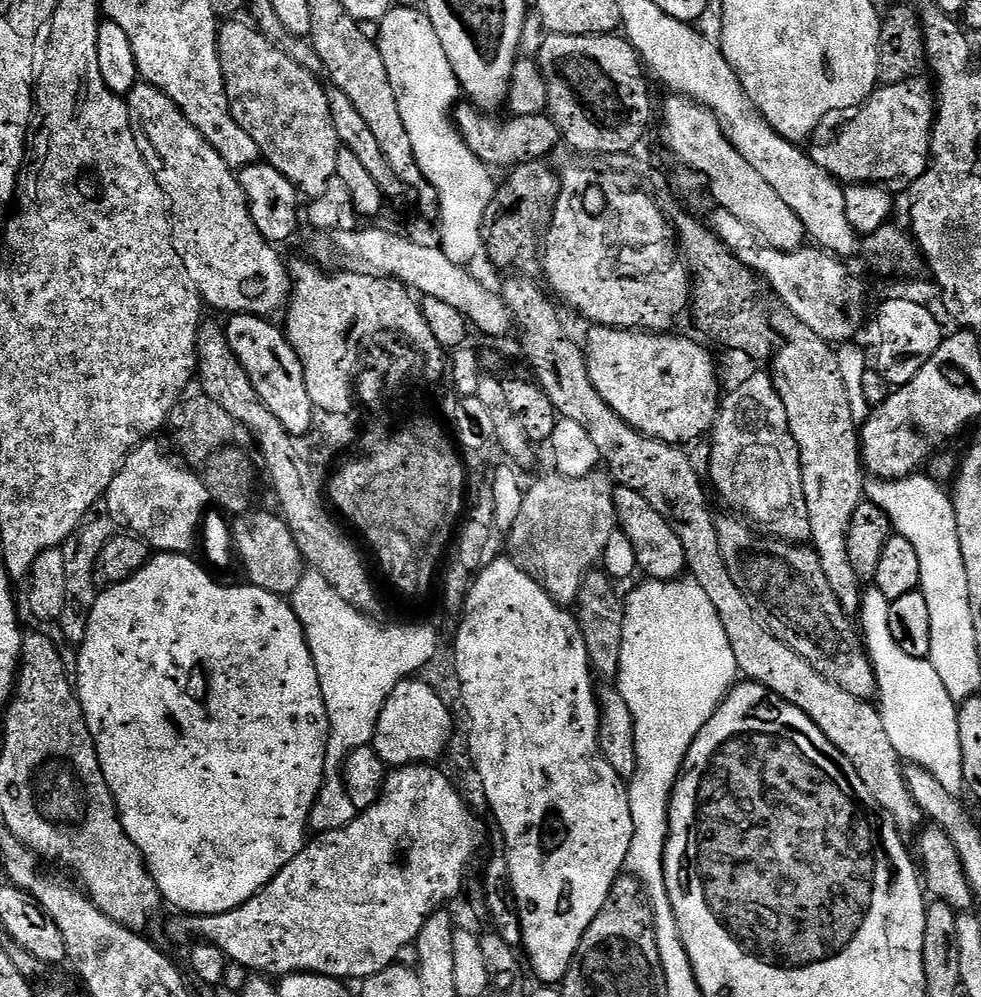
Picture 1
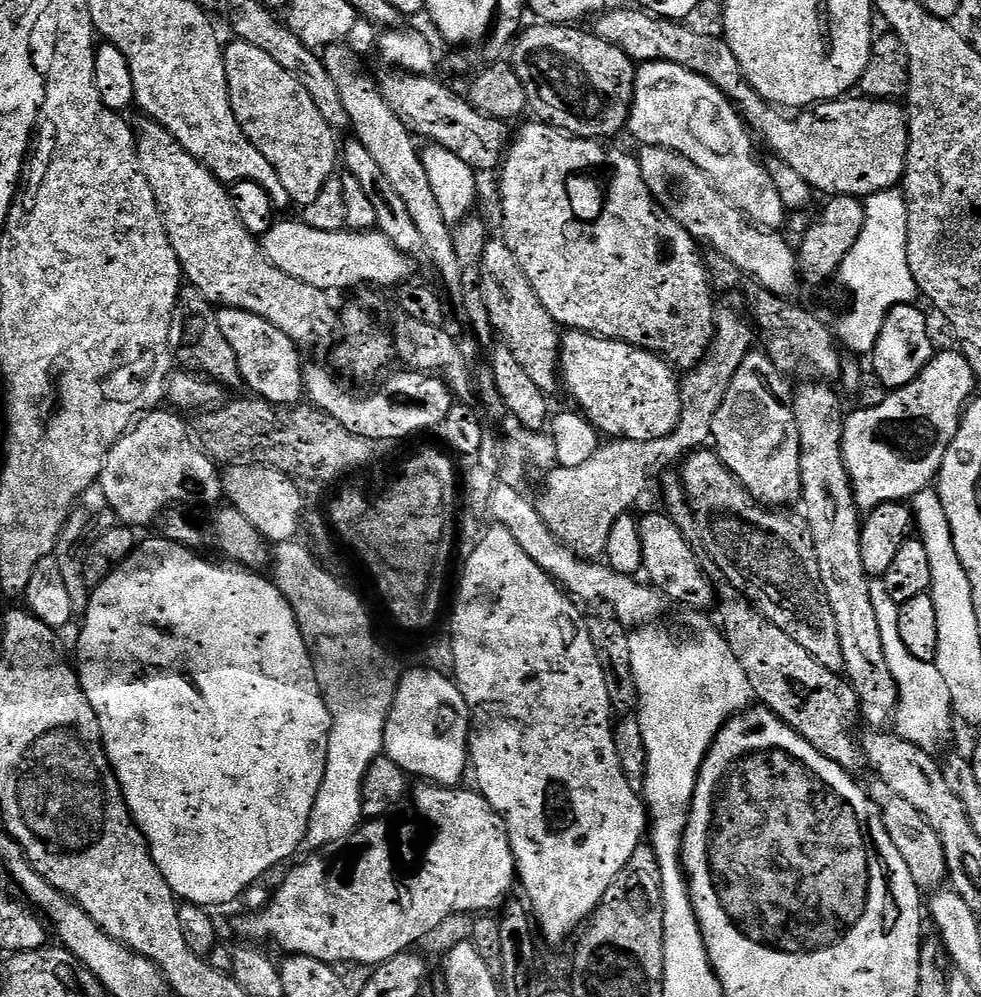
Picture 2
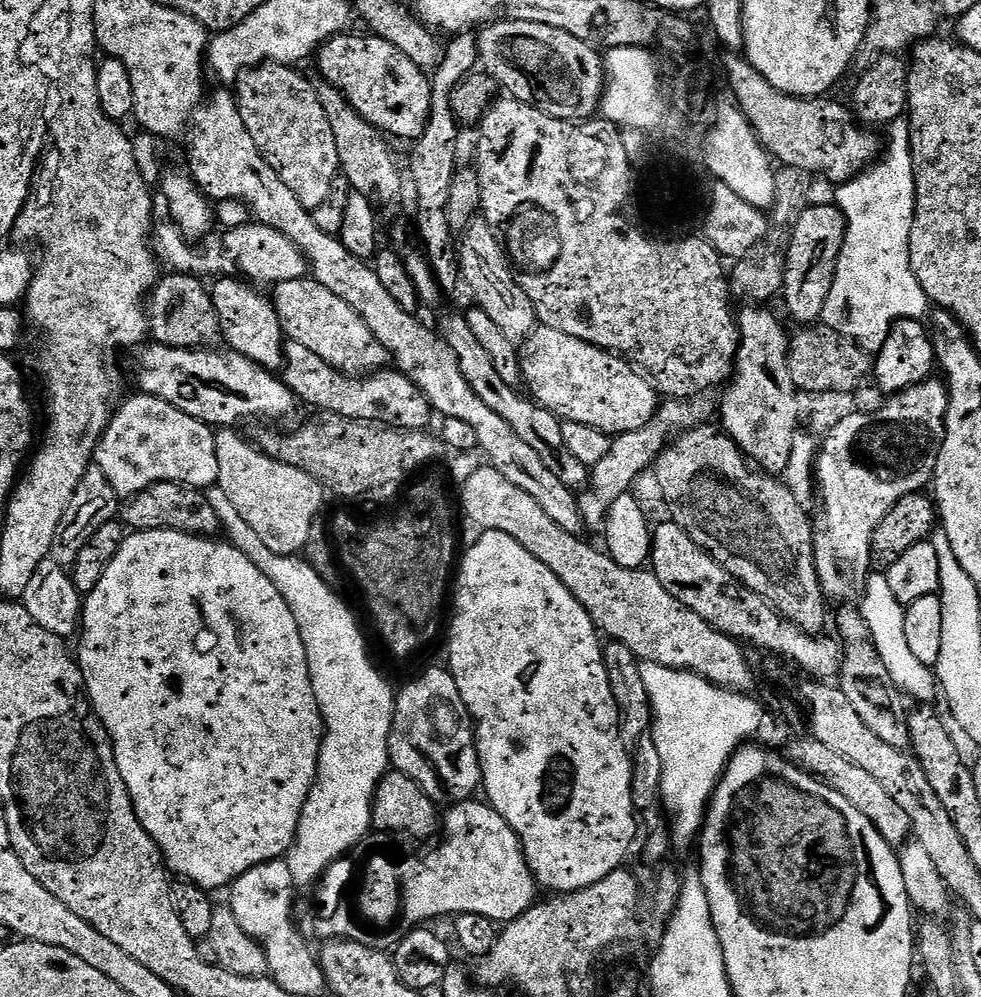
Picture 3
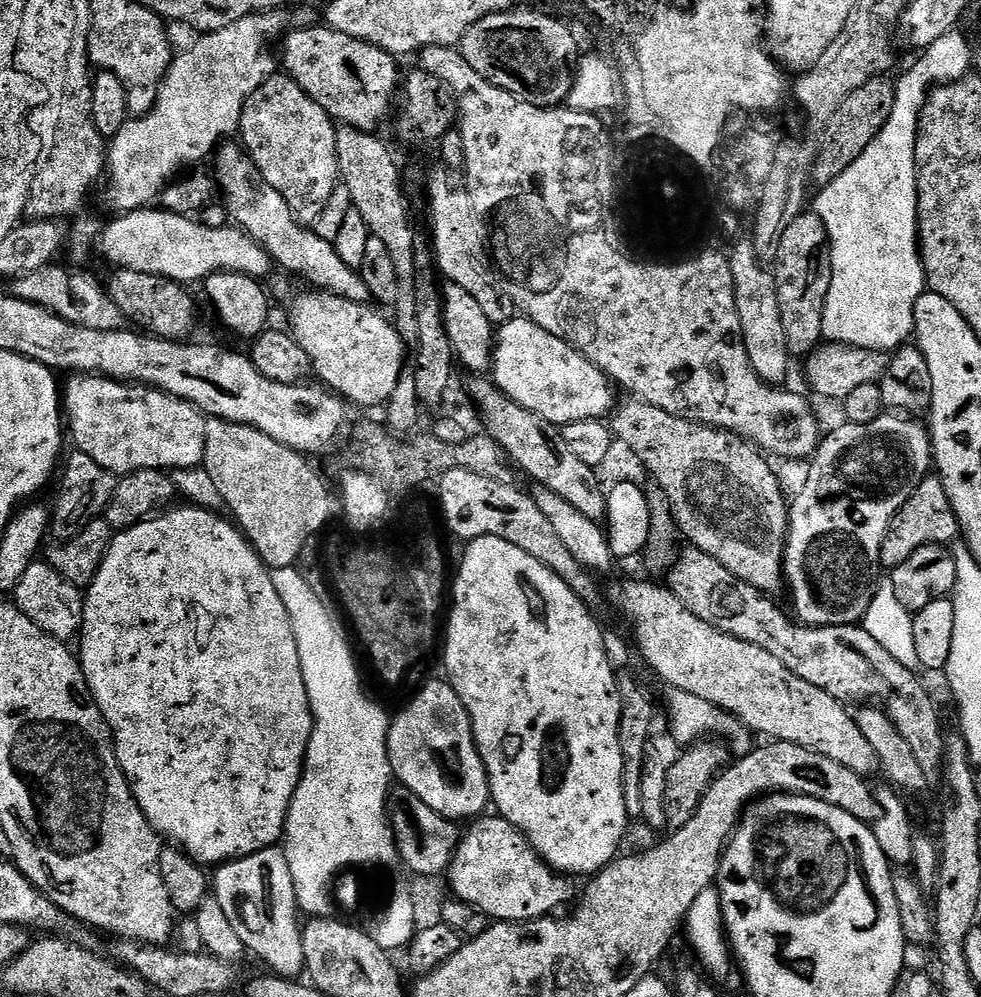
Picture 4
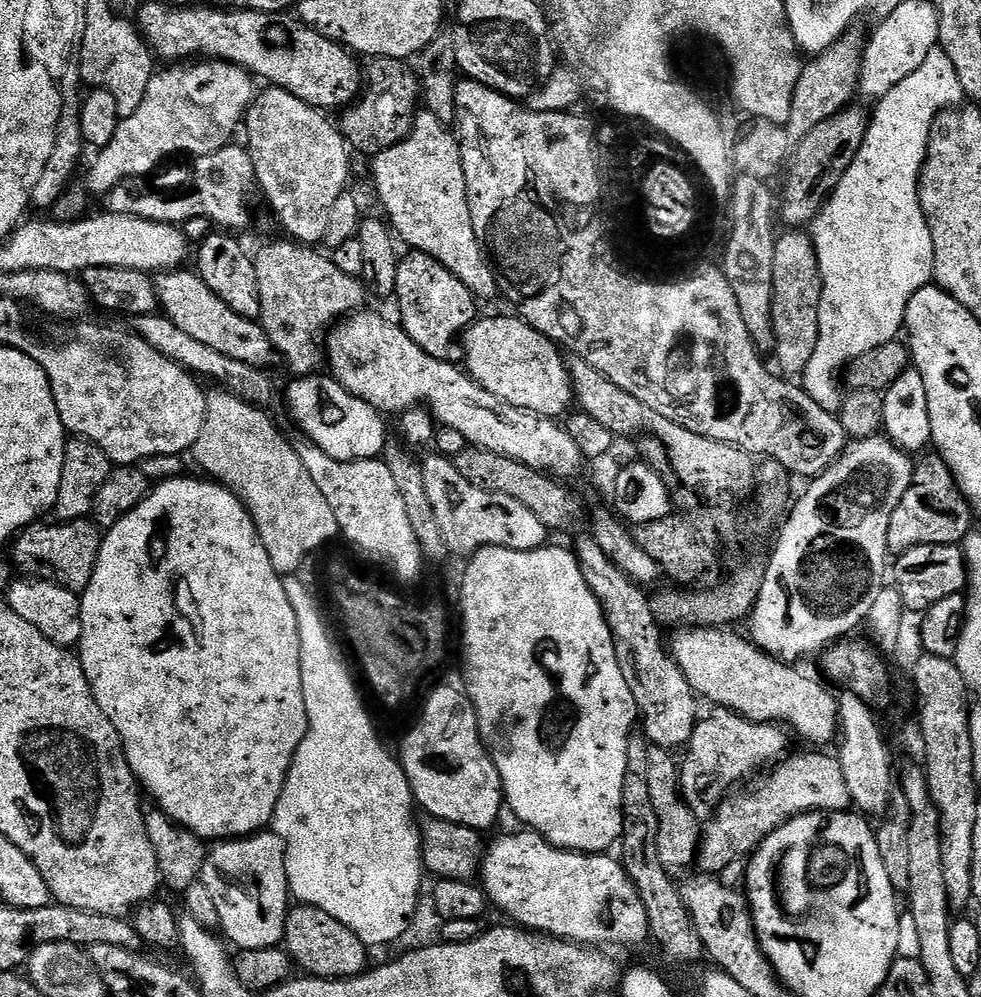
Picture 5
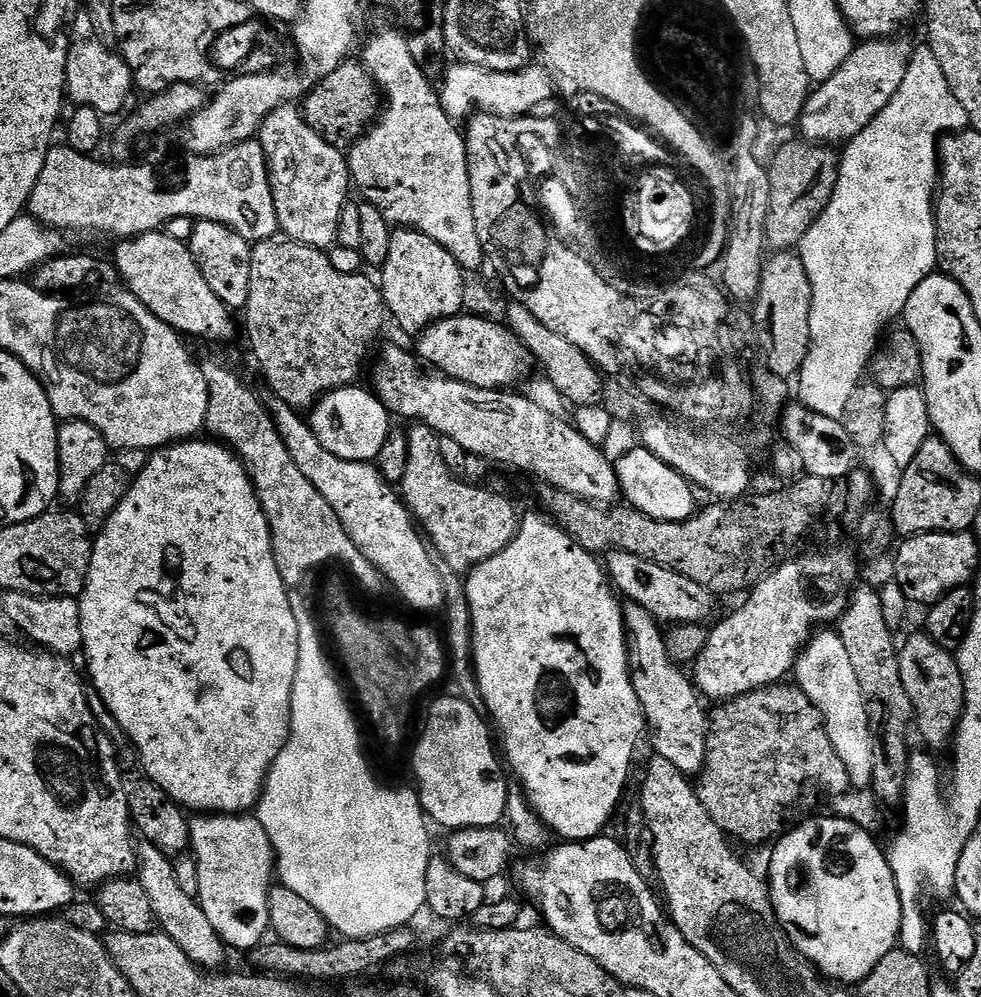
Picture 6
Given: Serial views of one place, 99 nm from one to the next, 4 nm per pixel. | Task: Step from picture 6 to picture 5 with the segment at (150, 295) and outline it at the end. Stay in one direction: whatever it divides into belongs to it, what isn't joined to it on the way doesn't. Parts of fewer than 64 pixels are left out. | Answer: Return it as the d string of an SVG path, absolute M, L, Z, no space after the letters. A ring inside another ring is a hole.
M169 270L155 277L156 302L159 311L174 326L178 326L189 338L210 346L210 350L218 350L218 354L226 354L226 358L235 358L238 362L246 362L246 366L271 369L271 364L278 360L278 353L270 342L264 327L256 320L246 318L242 314L234 314L206 282L202 282L199 272L195 270Z

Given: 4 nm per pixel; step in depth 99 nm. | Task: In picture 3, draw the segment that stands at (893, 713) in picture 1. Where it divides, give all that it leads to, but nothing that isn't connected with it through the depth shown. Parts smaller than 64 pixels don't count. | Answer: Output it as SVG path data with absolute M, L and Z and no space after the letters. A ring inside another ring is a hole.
M874 572L869 575L867 588L860 600L860 609L867 620L867 625L870 626L871 638L879 652L879 657L882 658L886 670L890 671L890 676L901 692L909 699L916 699L916 702L931 703L931 699L938 694L938 681L933 669L922 665L922 662L918 661L918 658L911 653L910 646L907 645L905 605L900 604L898 598L891 592L885 573Z

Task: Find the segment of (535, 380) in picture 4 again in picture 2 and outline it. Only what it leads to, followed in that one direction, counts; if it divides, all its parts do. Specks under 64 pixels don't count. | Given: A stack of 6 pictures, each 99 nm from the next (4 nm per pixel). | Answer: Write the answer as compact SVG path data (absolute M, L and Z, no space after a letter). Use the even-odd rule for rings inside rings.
M589 332L563 333L560 342L560 362L558 365L562 384L568 387L570 395L576 399L575 407L584 413L597 432L608 438L622 440L653 440L666 438L678 426L682 402L680 401L681 381L677 369L655 352L636 348L621 340L605 340Z

